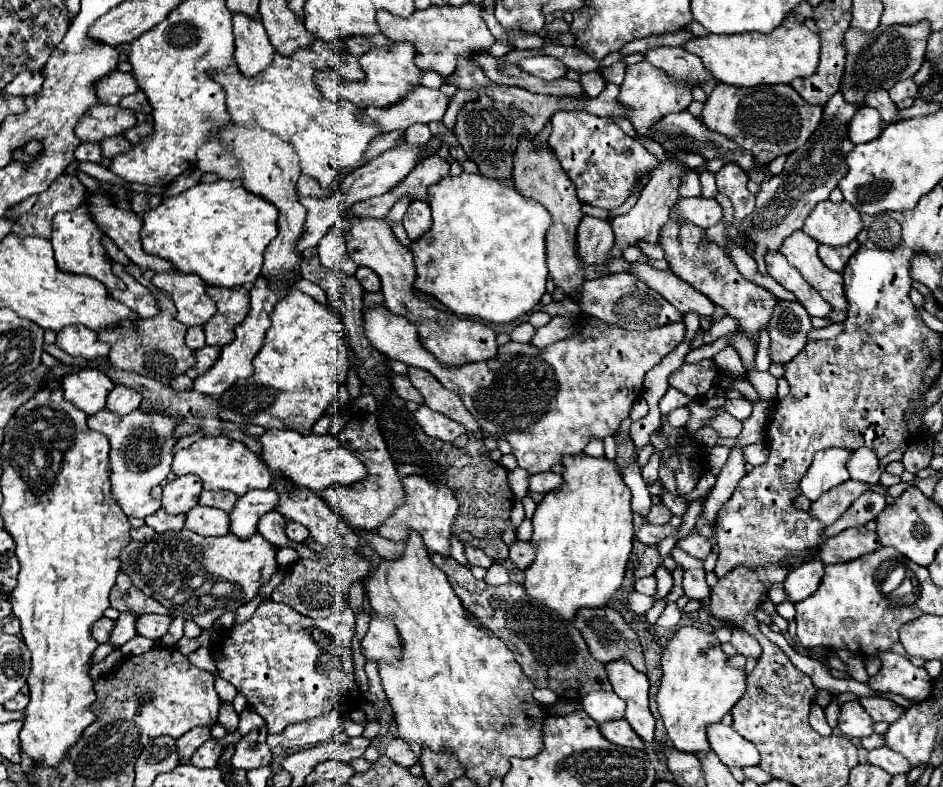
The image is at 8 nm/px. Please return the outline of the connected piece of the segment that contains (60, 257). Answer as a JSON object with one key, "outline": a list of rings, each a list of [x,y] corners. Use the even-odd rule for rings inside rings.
{"outline":[[[82,202],[74,212],[60,212],[52,220],[52,246],[54,246],[54,258],[60,270],[74,272],[74,274],[88,274],[96,280],[100,280],[108,290],[124,288],[122,280],[112,274],[112,260],[102,244],[104,232],[100,232],[98,224],[90,216],[88,202]]]}

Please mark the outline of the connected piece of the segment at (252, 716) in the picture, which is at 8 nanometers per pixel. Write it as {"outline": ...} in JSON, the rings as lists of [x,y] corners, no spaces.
{"outline":[[[244,708],[244,712],[240,714],[240,724],[238,724],[238,732],[242,736],[250,734],[250,730],[258,730],[258,728],[264,728],[266,722],[260,714],[252,712],[252,708]]]}

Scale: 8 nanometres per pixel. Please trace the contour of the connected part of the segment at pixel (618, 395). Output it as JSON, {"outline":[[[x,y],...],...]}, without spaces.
{"outline":[[[380,304],[364,308],[362,316],[364,316],[364,334],[376,350],[380,350],[392,360],[400,360],[408,366],[418,366],[428,370],[444,384],[444,388],[456,392],[482,430],[510,442],[512,452],[518,458],[518,466],[528,470],[530,474],[548,472],[554,464],[560,464],[562,456],[582,454],[584,446],[592,438],[606,438],[616,434],[620,422],[628,418],[634,400],[640,398],[644,374],[650,368],[654,368],[668,352],[672,352],[682,342],[686,332],[684,322],[666,324],[662,328],[654,328],[648,332],[628,332],[618,326],[610,326],[602,320],[590,318],[590,324],[586,326],[584,332],[554,342],[546,348],[536,348],[534,344],[508,342],[500,346],[496,358],[488,362],[464,364],[462,368],[454,368],[438,364],[436,358],[430,356],[430,352],[426,352],[420,346],[416,326],[410,324],[406,318],[392,314]]]}

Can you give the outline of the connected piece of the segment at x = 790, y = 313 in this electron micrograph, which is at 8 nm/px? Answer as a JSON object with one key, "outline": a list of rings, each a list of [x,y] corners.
{"outline":[[[780,300],[774,306],[772,320],[768,324],[768,334],[772,340],[770,358],[780,364],[790,362],[806,346],[810,328],[810,316],[802,304]]]}

